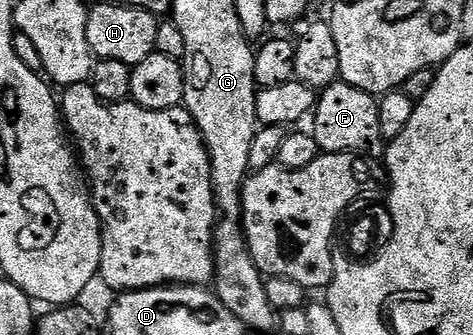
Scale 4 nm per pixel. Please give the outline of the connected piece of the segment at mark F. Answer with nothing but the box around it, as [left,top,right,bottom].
[313,82,385,158]

